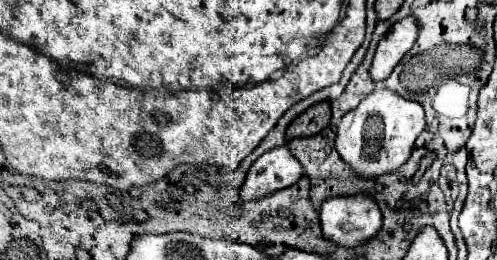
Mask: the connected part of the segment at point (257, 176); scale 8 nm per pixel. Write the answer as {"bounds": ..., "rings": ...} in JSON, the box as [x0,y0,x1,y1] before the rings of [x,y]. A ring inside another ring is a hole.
{"bounds":[242,146,304,200],"rings":[[[278,146],[264,152],[248,170],[242,200],[256,200],[292,186],[304,176],[300,162],[292,156],[288,146]]]}

